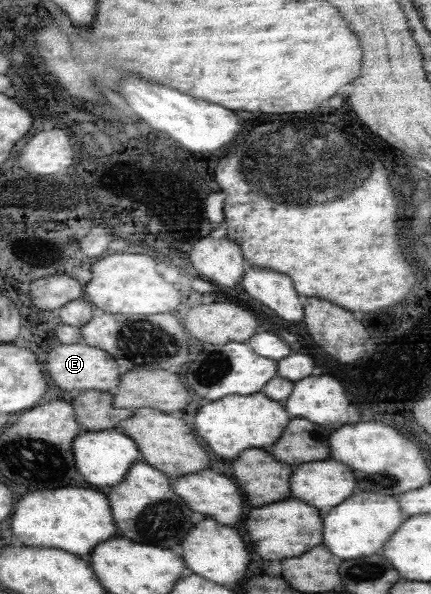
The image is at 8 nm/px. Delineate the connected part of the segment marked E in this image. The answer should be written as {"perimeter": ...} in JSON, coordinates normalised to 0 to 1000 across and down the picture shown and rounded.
{"perimeter":[[[188,577],[139,579],[102,596],[109,609],[111,630],[144,657],[237,657],[237,660],[274,660],[274,643],[283,620],[274,616],[269,603],[260,603],[251,591],[232,584],[204,582]]]}

